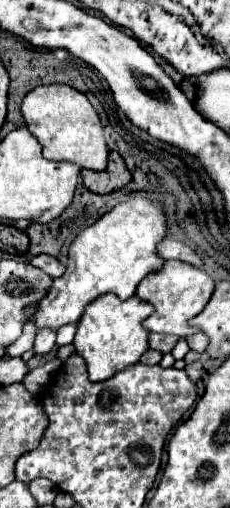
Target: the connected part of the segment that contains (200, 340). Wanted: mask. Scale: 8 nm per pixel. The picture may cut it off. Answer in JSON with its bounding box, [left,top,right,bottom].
[184,333,208,353]

